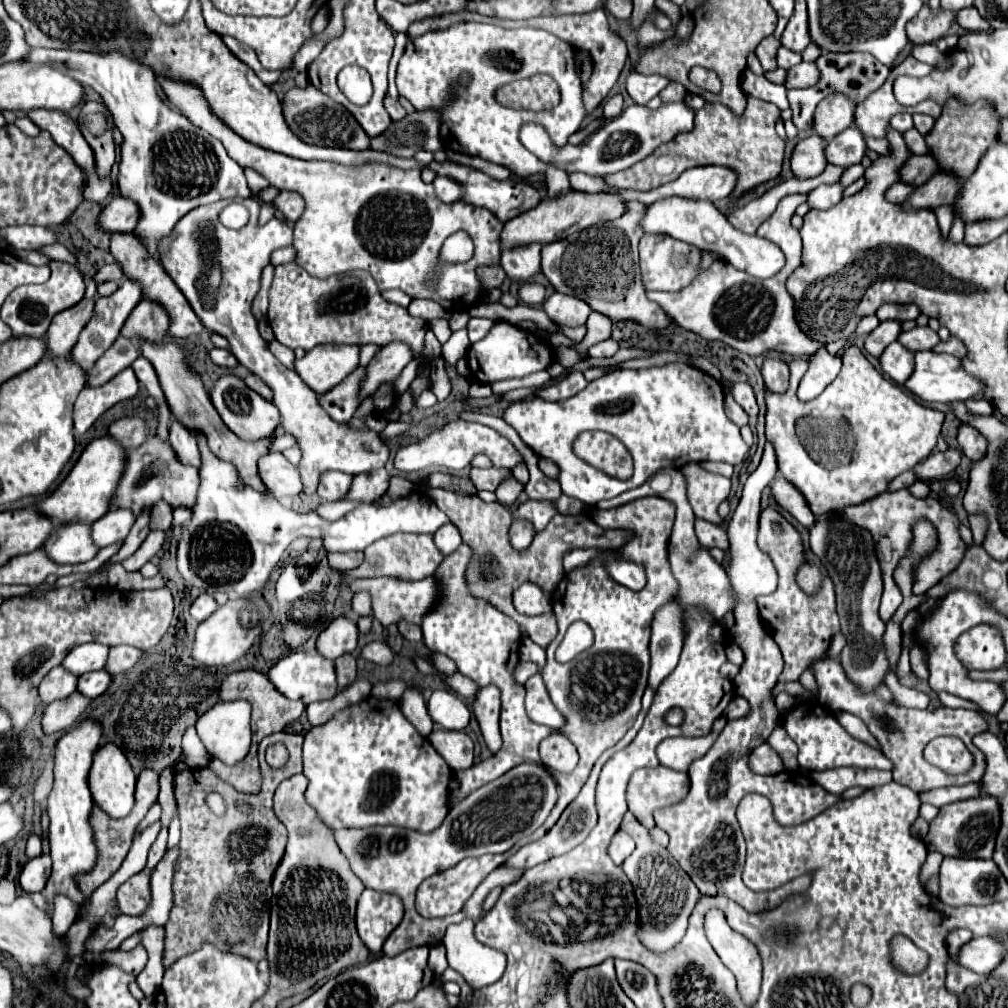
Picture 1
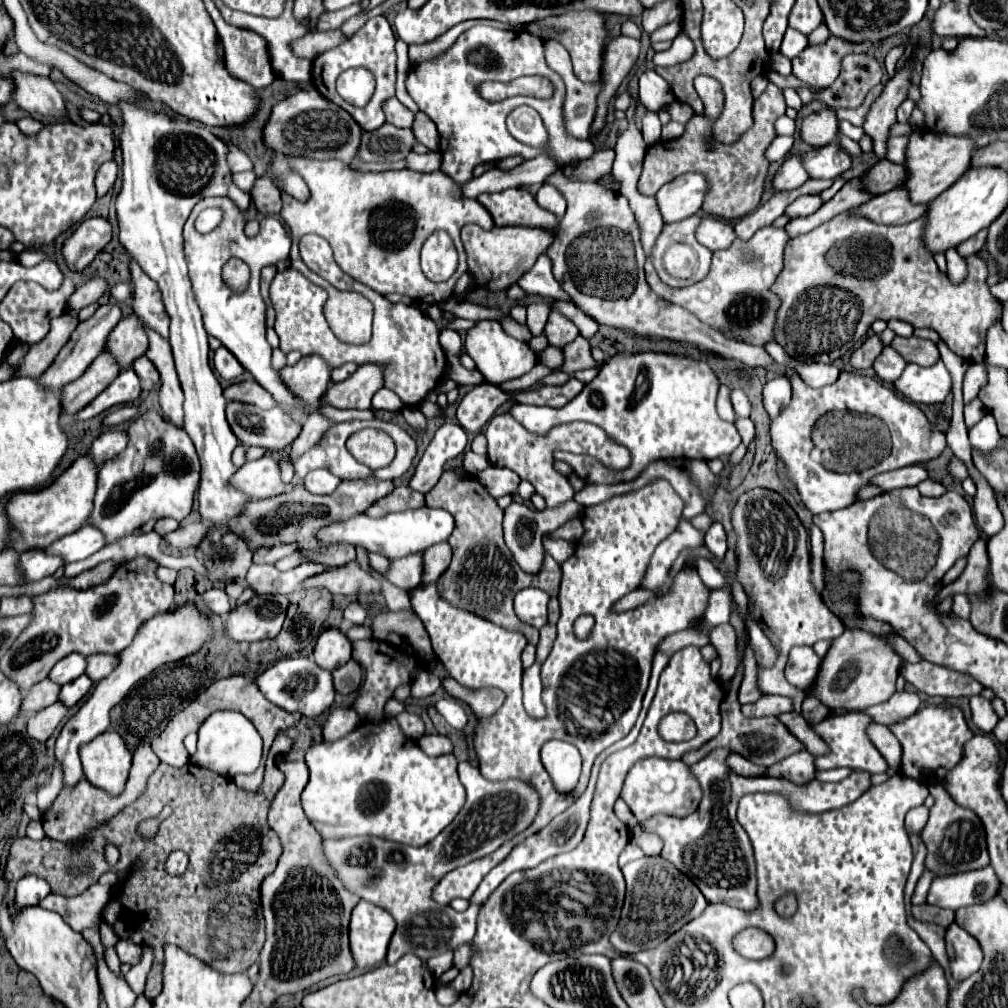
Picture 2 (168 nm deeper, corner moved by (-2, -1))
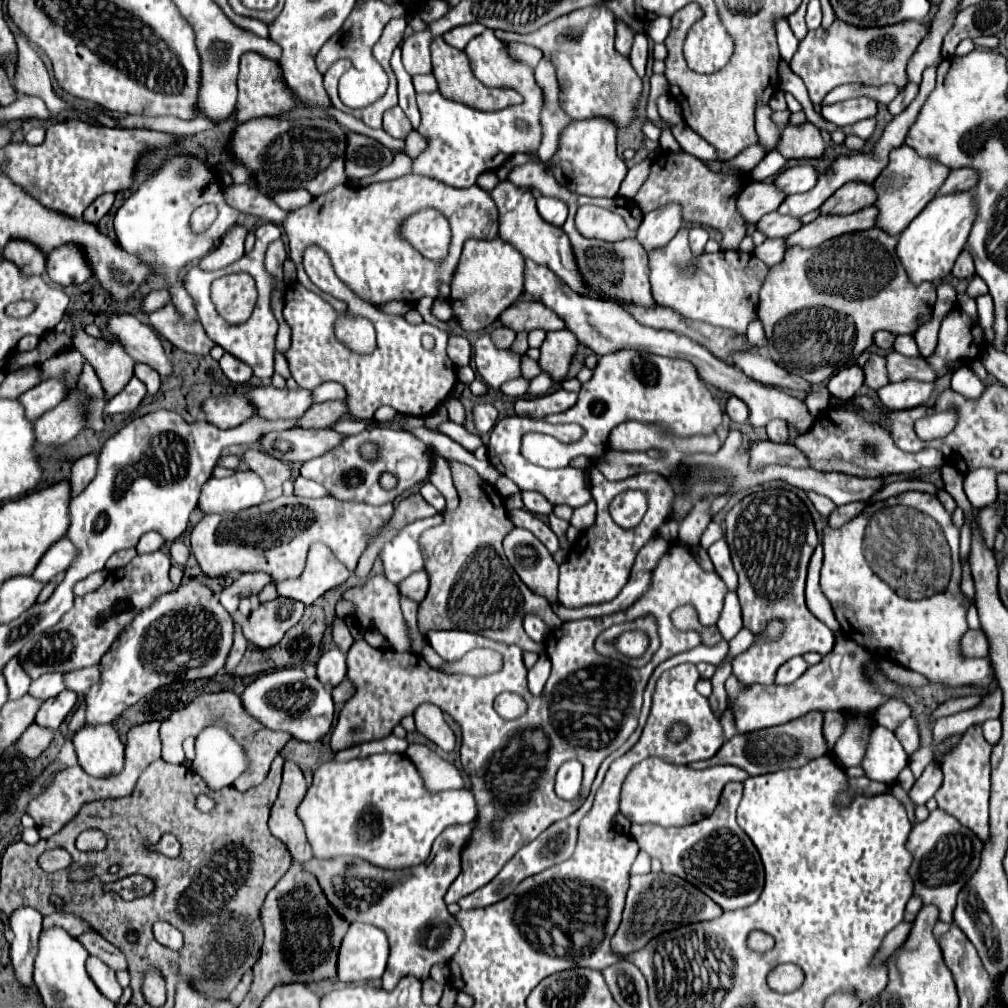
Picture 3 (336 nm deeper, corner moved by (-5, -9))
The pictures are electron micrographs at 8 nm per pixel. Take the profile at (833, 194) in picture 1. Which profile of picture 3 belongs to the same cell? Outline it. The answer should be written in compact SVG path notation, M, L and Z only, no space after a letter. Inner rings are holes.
M771 212L767 216L763 216L763 220L757 222L757 228L767 234L767 238L785 238L791 236L791 232L799 230L801 220L795 216L783 216L779 212Z

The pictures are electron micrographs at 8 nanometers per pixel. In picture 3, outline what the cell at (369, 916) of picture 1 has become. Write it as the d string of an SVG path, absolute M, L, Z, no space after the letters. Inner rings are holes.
M351 924L337 962L337 978L341 982L367 982L383 976L389 956L389 940L381 928L373 924Z

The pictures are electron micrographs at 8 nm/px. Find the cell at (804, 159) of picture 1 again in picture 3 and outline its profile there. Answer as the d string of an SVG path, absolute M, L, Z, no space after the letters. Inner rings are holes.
M749 182L739 196L737 208L749 224L757 224L765 214L777 210L785 198L787 194L783 194L773 182Z

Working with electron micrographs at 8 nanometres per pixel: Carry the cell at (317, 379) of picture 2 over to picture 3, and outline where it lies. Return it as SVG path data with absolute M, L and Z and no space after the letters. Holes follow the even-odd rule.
M273 386L253 388L249 390L249 400L259 410L259 416L277 420L277 418L299 418L313 406L311 390L297 388L297 390L277 390Z

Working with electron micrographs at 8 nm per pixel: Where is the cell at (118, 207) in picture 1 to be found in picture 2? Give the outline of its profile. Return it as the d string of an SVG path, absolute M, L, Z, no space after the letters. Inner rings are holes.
M90 218L84 220L70 238L62 244L62 256L70 270L82 272L92 260L102 252L104 244L112 238L112 226L106 218Z

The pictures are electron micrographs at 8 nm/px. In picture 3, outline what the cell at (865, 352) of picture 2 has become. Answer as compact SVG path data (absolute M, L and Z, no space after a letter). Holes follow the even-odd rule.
M851 366L851 368L837 372L827 384L831 396L839 396L841 400L853 398L861 386L863 386L863 368L861 366Z

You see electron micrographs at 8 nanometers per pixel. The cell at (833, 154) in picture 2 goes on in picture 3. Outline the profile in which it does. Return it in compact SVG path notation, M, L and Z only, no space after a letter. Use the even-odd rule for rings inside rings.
M799 164L799 166L787 168L785 172L781 172L775 184L787 194L797 194L797 192L811 190L817 178L819 178L819 172L811 164Z

